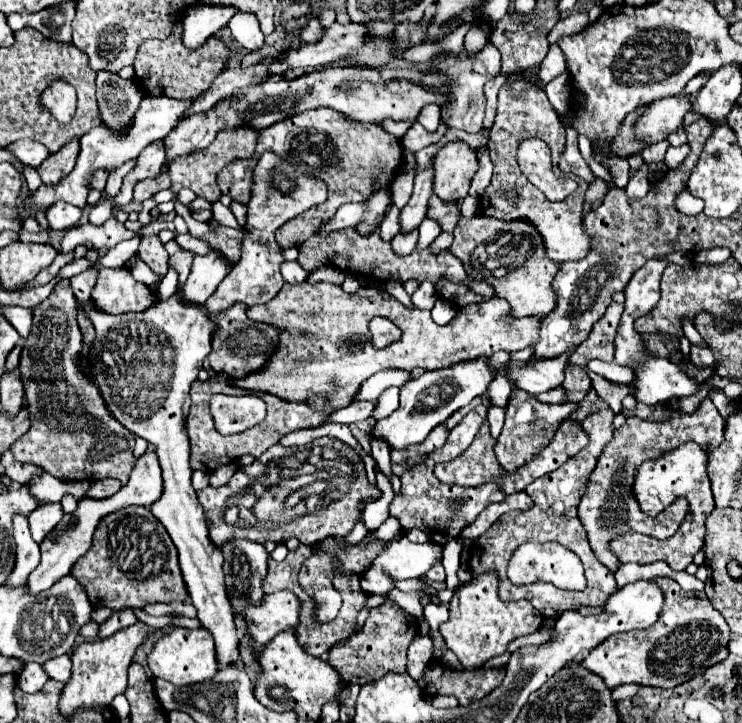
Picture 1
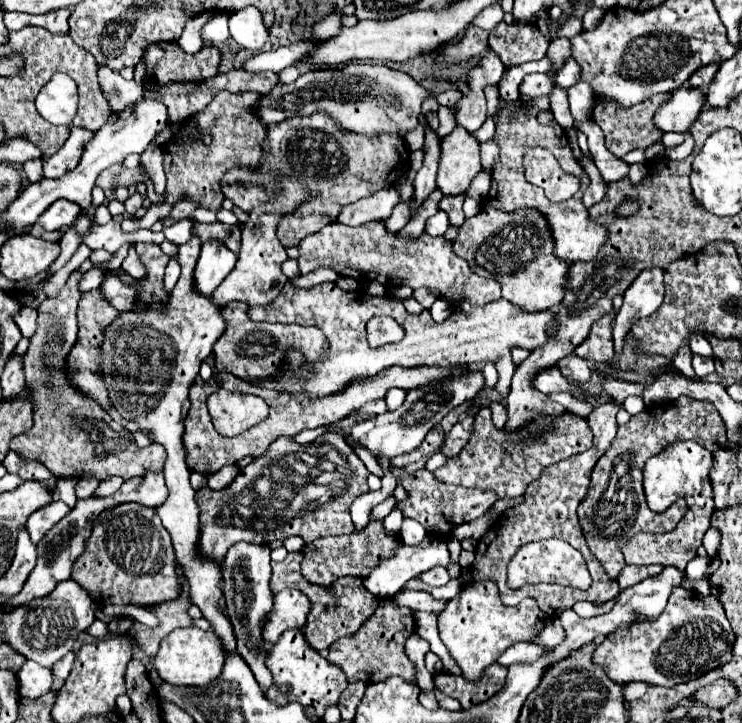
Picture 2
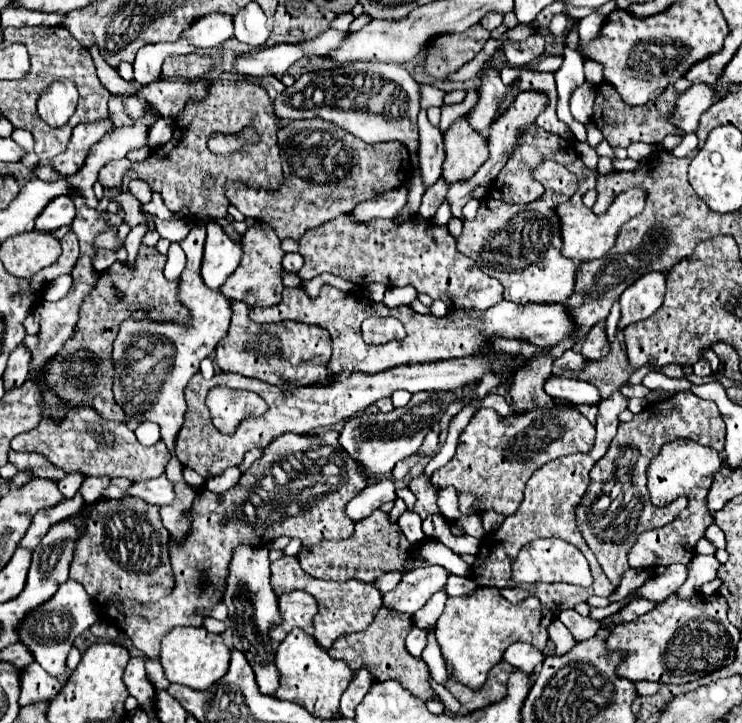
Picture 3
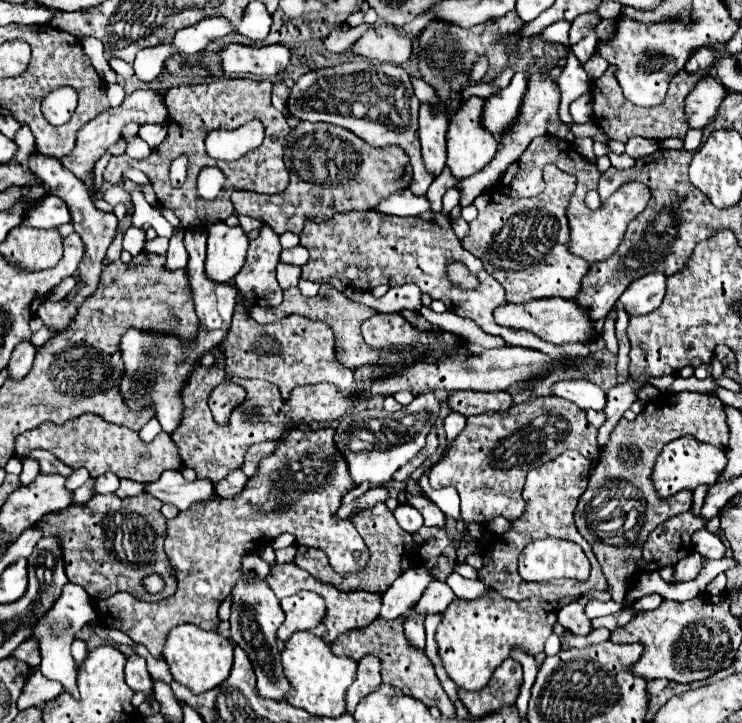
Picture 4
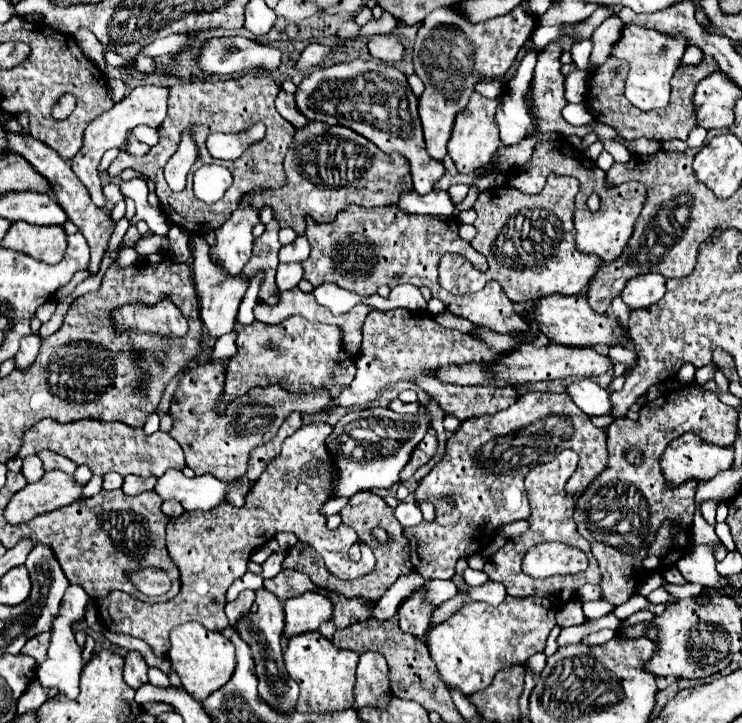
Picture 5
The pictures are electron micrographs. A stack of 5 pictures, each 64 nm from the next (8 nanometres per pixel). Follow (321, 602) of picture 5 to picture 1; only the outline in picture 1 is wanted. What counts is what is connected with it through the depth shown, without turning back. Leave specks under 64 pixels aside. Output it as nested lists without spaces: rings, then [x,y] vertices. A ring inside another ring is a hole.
[[[282,590],[282,592],[266,594],[262,608],[248,608],[248,620],[252,620],[252,636],[256,636],[256,644],[266,646],[268,642],[274,640],[276,634],[280,634],[284,630],[294,630],[300,622],[300,606],[302,606],[302,602],[298,600],[298,596],[294,592]]]

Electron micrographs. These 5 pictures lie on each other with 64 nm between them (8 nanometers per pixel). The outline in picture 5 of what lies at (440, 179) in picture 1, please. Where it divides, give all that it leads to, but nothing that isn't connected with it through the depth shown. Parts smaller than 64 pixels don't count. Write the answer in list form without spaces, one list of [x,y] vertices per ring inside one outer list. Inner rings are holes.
[[[474,92],[468,106],[460,112],[460,116],[456,116],[454,132],[452,132],[452,138],[448,142],[448,156],[454,160],[458,172],[474,172],[482,166],[488,166],[490,156],[500,146],[498,124],[496,124],[496,118],[494,118],[500,104],[502,104],[502,96],[490,100],[490,98]]]

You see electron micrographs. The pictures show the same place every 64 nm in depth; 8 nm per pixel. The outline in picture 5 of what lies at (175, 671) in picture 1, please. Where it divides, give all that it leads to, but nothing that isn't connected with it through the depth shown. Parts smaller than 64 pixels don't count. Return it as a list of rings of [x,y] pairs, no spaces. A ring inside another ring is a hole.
[[[188,622],[182,624],[180,628],[174,628],[170,632],[170,650],[168,650],[168,660],[172,668],[178,672],[184,690],[194,698],[194,700],[206,700],[214,690],[222,688],[234,668],[236,668],[236,654],[234,654],[234,644],[220,632],[212,632],[204,628],[200,622]]]

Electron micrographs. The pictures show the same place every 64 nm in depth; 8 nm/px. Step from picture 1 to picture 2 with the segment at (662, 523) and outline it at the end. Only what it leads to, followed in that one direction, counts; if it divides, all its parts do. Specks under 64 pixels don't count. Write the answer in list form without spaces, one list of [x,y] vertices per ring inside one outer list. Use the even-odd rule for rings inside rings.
[[[680,396],[676,404],[668,404],[668,408],[652,408],[650,412],[640,412],[630,418],[630,422],[618,426],[618,434],[606,454],[596,462],[592,470],[592,482],[588,494],[578,506],[578,518],[588,542],[590,552],[598,558],[602,568],[608,572],[612,580],[618,578],[624,568],[622,544],[634,532],[666,533],[676,528],[680,518],[686,512],[686,500],[676,500],[664,512],[652,512],[644,498],[642,488],[642,468],[648,458],[660,454],[664,446],[672,442],[694,440],[706,449],[715,451],[726,444],[726,428],[716,412],[714,404],[706,400],[694,400],[688,396]]]

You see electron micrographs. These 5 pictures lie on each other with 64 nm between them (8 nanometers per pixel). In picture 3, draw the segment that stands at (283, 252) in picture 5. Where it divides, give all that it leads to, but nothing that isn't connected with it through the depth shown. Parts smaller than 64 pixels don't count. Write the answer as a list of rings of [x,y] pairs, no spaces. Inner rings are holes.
[[[288,252],[282,260],[282,266],[288,270],[288,272],[296,272],[300,266],[302,266],[302,254],[300,252]]]

